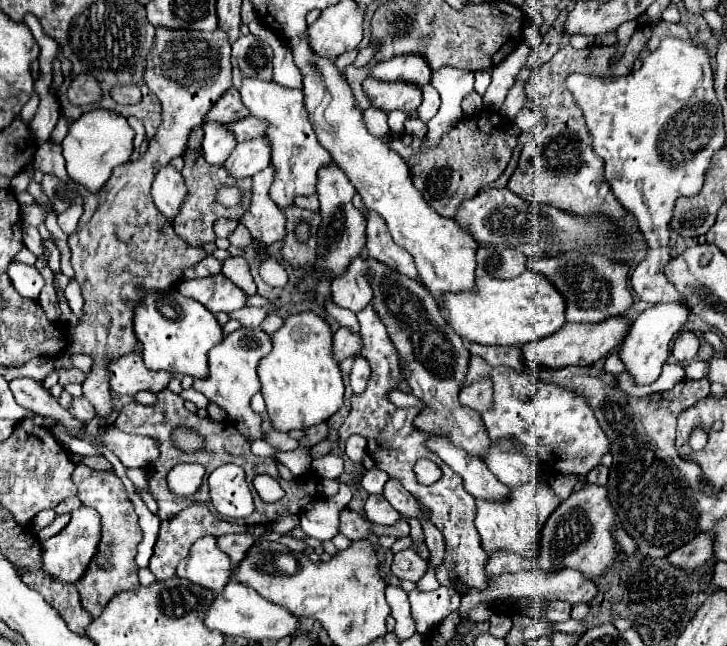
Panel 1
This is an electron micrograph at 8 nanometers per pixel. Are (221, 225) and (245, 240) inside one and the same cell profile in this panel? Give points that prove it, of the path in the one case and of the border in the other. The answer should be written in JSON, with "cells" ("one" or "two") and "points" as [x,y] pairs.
{"cells":"two","points":[[227,239],[230,233],[236,229],[238,224]]}

